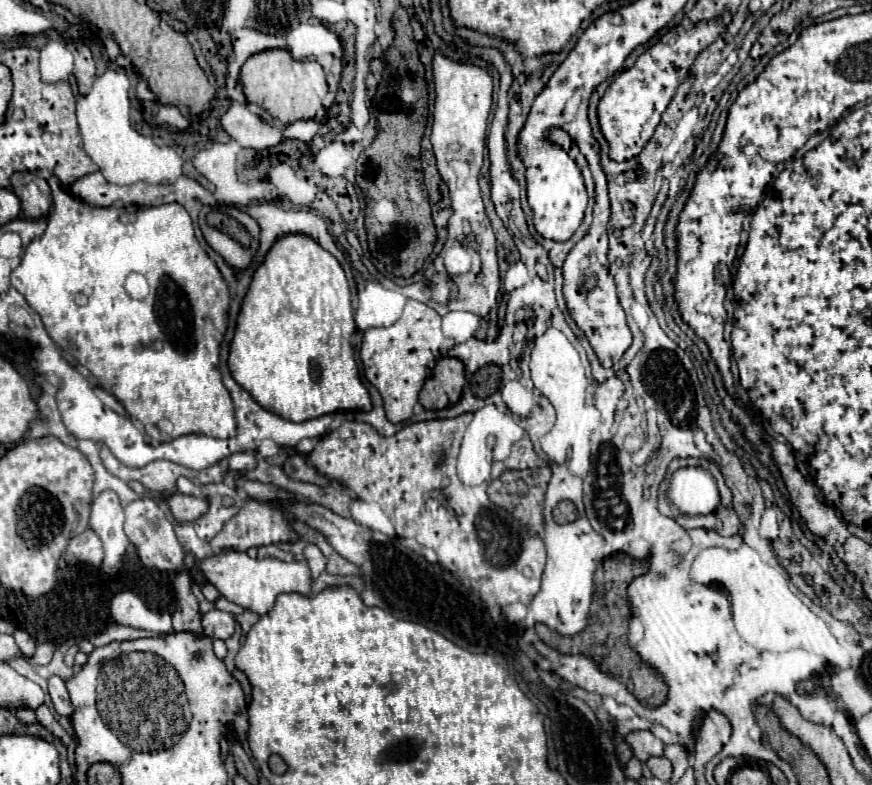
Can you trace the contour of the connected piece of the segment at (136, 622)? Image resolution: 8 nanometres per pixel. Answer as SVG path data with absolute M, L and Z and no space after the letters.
M120 592L110 602L110 618L116 624L124 624L136 630L150 630L150 632L170 632L172 618L168 612L154 612L138 602L134 592Z

